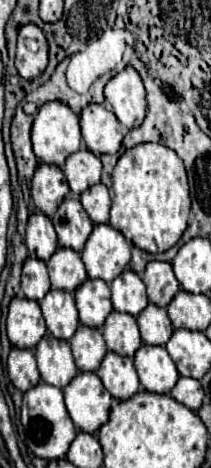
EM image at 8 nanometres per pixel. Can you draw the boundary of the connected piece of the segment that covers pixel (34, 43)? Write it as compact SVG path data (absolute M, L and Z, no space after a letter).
M24 25L18 35L16 69L22 79L32 81L44 73L48 65L48 43L36 25Z

